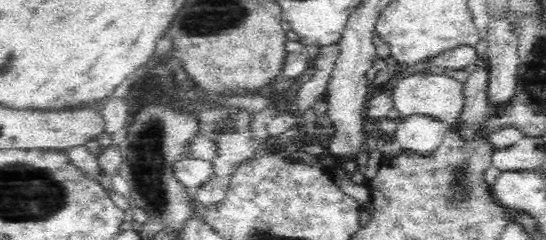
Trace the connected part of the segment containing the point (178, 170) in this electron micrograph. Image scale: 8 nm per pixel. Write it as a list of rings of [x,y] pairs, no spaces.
[[[182,157],[172,163],[174,178],[187,189],[190,196],[196,194],[197,188],[212,176],[211,161]]]

